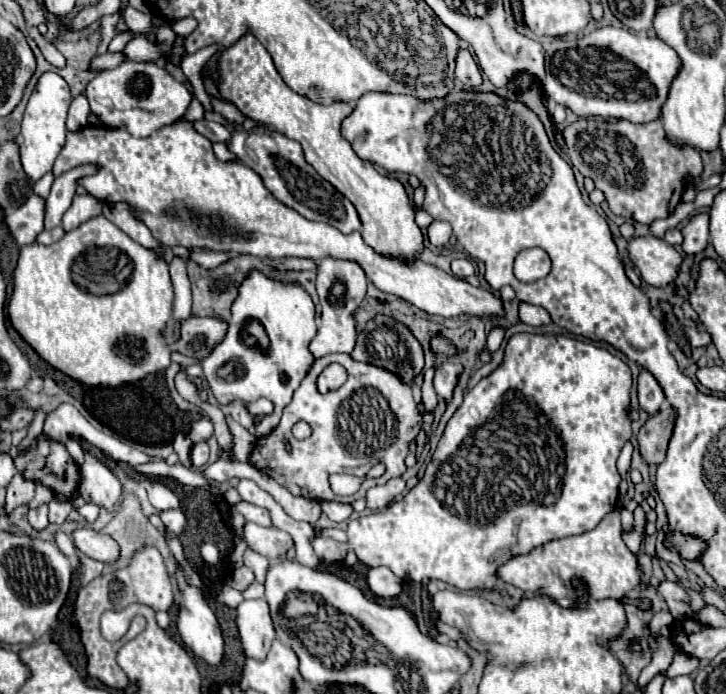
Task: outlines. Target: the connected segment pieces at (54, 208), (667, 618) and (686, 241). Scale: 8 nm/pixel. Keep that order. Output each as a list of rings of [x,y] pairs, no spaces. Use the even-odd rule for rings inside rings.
[[[81,165],[81,167],[75,167],[71,171],[63,173],[61,177],[57,177],[53,181],[51,193],[45,199],[45,229],[53,229],[53,227],[61,225],[61,217],[69,209],[71,199],[75,195],[77,181],[83,175],[89,175],[89,173],[95,173],[95,171],[97,171],[95,165]]]
[[[659,611],[659,613],[655,613],[653,615],[653,619],[651,619],[651,623],[649,623],[649,629],[651,629],[651,633],[663,633],[665,637],[671,637],[671,633],[669,633],[669,629],[671,629],[671,625],[673,625],[673,615],[669,613],[669,611]]]
[[[701,213],[695,215],[683,229],[683,251],[687,255],[695,255],[701,253],[705,249],[705,245],[709,243],[709,215]]]

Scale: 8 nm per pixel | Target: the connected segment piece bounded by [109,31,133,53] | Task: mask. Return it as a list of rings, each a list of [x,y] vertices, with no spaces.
[[[125,31],[125,33],[121,33],[121,35],[115,35],[113,41],[109,43],[109,53],[119,53],[119,51],[127,45],[127,41],[129,41],[131,37],[133,37],[131,31]]]

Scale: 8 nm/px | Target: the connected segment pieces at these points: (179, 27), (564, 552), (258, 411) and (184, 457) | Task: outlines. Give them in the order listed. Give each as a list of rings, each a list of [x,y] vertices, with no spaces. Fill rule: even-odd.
[[[185,17],[185,19],[179,19],[179,21],[175,21],[173,25],[171,25],[171,29],[177,33],[177,35],[189,35],[193,29],[197,27],[197,21],[193,19],[193,17]]]
[[[619,509],[607,513],[603,521],[591,531],[585,531],[575,537],[553,539],[533,549],[527,555],[511,557],[505,565],[497,567],[497,577],[503,579],[505,583],[523,589],[525,593],[549,595],[551,599],[559,601],[563,607],[571,607],[577,601],[587,601],[587,599],[607,599],[607,597],[621,599],[641,583],[637,557],[627,549],[621,537]],[[573,575],[587,581],[587,593],[573,593],[571,587]]]
[[[257,399],[257,401],[251,403],[251,413],[253,415],[259,415],[259,417],[269,415],[273,409],[275,409],[275,405],[269,399]]]
[[[177,433],[177,435],[175,435],[175,439],[173,439],[173,449],[177,451],[179,463],[181,463],[183,467],[189,467],[189,465],[191,465],[191,459],[189,459],[191,447],[193,447],[193,443],[191,443],[191,439],[189,439],[187,435],[183,435],[183,433]]]

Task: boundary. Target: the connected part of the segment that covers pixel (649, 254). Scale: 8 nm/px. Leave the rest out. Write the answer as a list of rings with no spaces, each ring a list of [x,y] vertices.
[[[651,235],[629,239],[629,259],[639,269],[641,277],[653,287],[671,285],[677,279],[681,265],[681,255],[673,245]]]

